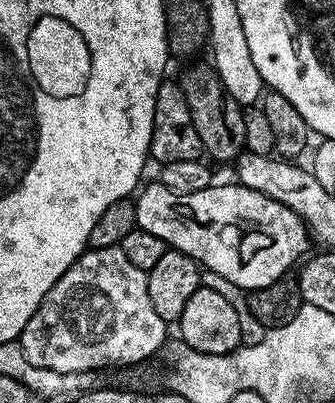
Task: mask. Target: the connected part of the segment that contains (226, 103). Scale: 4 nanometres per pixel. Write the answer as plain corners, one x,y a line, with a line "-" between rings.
200,61
189,62
185,66
189,67
178,76
180,88
186,97
186,105
190,105
190,121
194,121
194,129
198,129
198,141
203,154
209,155
207,158
213,164
235,164
239,155
244,154
246,150
244,146
246,141
244,111
241,104
237,103
236,99
222,85
220,74
216,72
215,66
209,65
207,62
205,62
206,64
196,62

